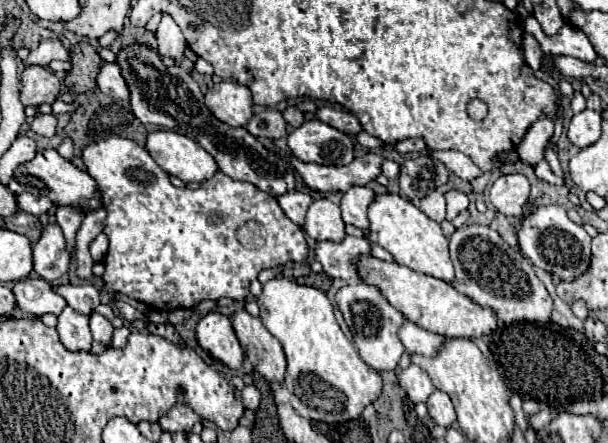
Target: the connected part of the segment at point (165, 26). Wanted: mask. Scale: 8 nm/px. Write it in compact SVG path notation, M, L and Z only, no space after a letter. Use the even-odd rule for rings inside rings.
M163 16L155 36L157 36L157 42L159 42L157 52L161 56L171 56L175 60L183 58L183 52L187 48L187 40L185 40L181 28L177 26L177 22L171 16Z

